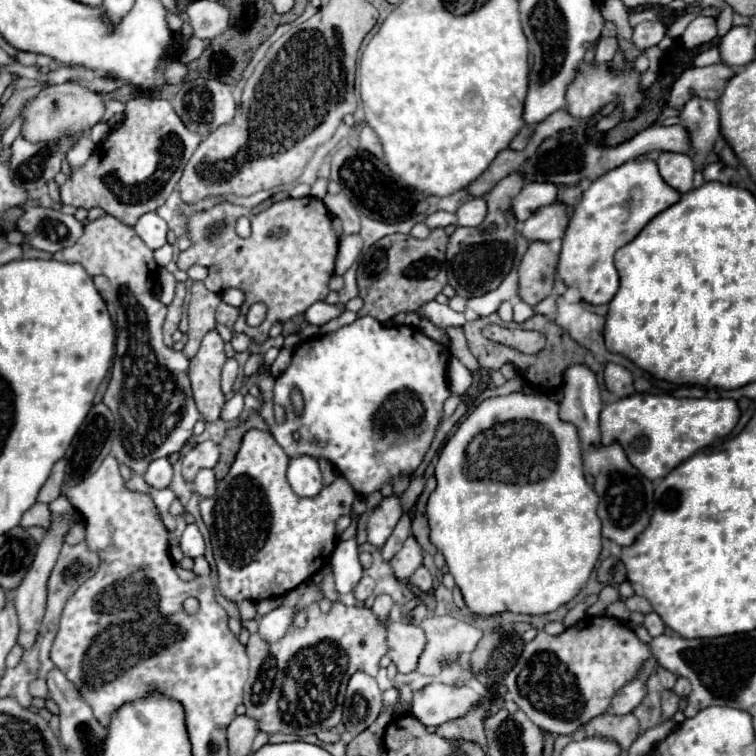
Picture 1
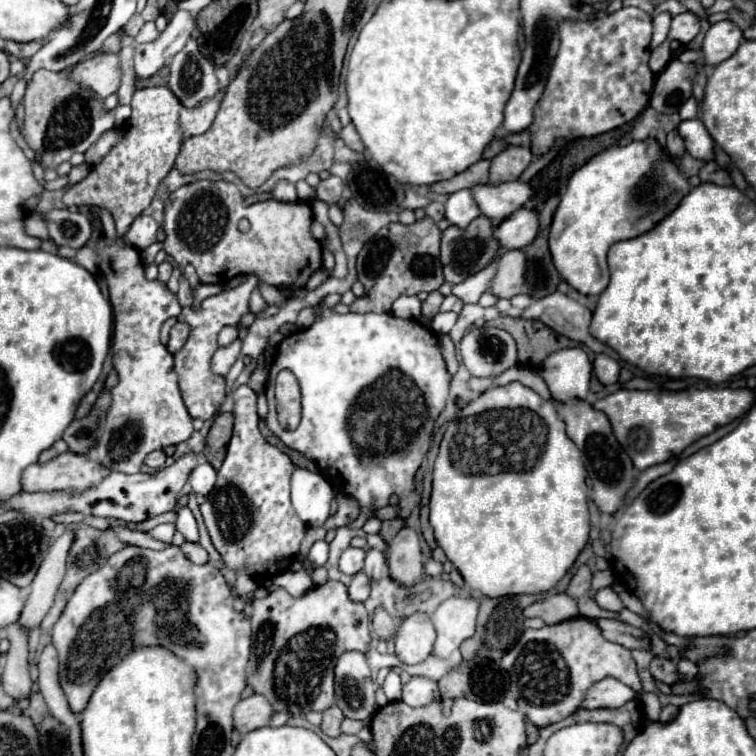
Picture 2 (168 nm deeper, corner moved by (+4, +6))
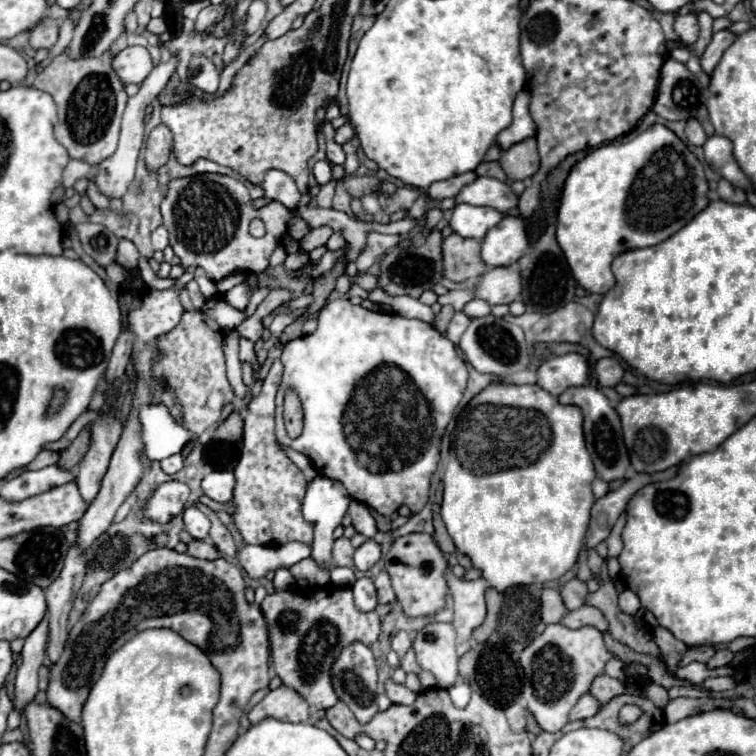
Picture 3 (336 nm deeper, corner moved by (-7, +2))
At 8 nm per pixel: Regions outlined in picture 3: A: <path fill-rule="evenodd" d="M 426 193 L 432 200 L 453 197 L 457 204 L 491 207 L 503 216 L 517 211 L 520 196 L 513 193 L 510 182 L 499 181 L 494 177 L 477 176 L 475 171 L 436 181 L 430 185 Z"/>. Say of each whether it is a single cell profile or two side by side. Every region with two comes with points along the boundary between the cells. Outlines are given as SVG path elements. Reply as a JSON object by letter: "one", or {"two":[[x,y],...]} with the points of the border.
{"A":{"two":[[478,176],[465,186],[453,197]]}}

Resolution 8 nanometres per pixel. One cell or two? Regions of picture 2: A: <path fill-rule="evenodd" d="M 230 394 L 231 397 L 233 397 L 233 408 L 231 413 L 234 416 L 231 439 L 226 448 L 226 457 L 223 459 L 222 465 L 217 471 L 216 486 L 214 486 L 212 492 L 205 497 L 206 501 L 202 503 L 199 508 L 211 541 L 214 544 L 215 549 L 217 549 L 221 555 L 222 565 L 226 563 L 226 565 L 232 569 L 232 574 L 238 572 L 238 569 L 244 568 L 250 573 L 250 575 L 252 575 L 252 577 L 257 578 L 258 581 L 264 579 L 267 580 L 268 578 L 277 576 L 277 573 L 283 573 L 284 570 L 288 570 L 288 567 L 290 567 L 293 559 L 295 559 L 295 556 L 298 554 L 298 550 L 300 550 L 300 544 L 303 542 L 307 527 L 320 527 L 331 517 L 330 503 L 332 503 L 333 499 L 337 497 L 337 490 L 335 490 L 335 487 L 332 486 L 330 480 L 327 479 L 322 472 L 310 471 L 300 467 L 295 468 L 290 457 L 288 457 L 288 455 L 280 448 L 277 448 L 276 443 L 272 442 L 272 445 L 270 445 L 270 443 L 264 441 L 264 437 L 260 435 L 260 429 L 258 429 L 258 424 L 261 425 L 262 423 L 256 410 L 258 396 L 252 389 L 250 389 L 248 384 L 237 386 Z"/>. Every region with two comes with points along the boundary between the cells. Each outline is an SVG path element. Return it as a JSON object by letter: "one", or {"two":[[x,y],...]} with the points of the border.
{"A":{"two":[[295,468],[290,478],[291,506],[295,514],[307,526]]}}

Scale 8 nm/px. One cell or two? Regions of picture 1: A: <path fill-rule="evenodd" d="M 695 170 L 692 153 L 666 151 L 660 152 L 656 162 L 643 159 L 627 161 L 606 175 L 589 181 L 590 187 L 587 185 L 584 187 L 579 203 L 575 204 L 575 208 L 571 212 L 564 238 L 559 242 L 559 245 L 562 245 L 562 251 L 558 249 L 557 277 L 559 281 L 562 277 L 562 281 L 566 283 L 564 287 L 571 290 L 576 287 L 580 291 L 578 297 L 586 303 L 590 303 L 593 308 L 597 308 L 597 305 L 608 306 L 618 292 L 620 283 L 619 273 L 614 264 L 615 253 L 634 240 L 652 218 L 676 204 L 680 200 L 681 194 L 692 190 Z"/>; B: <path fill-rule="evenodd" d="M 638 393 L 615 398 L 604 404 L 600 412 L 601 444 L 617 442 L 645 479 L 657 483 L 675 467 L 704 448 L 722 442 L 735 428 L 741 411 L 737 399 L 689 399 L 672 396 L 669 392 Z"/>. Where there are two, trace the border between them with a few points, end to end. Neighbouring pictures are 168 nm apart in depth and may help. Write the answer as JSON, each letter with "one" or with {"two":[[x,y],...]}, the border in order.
{"A":{"two":[[656,162],[655,165],[661,178],[680,194]]},"B":"one"}

